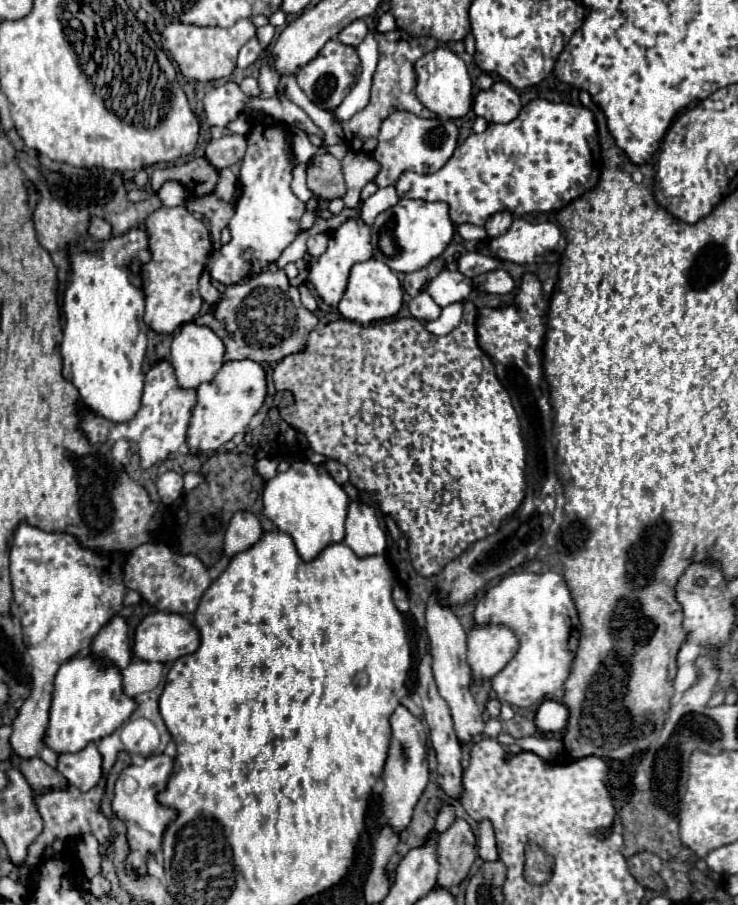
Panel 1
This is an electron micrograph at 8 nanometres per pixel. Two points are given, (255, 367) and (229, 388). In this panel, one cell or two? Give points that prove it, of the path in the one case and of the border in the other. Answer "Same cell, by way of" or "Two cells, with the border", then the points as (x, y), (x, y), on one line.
Same cell, by way of (242, 379)

